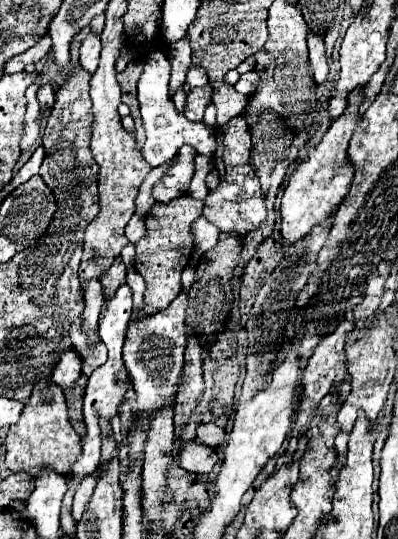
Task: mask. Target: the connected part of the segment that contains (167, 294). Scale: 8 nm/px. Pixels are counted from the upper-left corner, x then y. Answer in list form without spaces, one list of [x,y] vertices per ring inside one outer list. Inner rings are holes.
[[[179,196],[169,204],[155,202],[149,214],[145,216],[147,232],[135,244],[137,248],[135,270],[145,278],[145,284],[147,284],[141,316],[153,316],[161,312],[177,298],[181,290],[181,272],[187,266],[193,252],[191,224],[201,216],[201,212],[203,212],[203,200],[195,200],[191,196]]]

